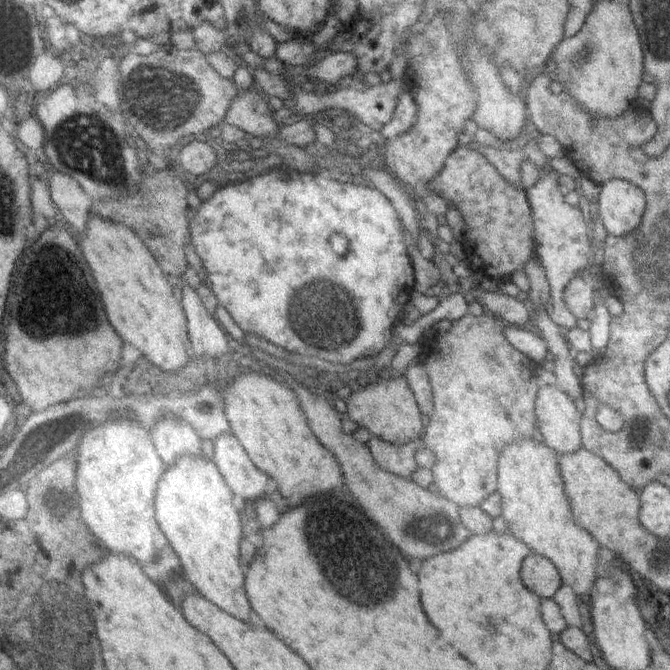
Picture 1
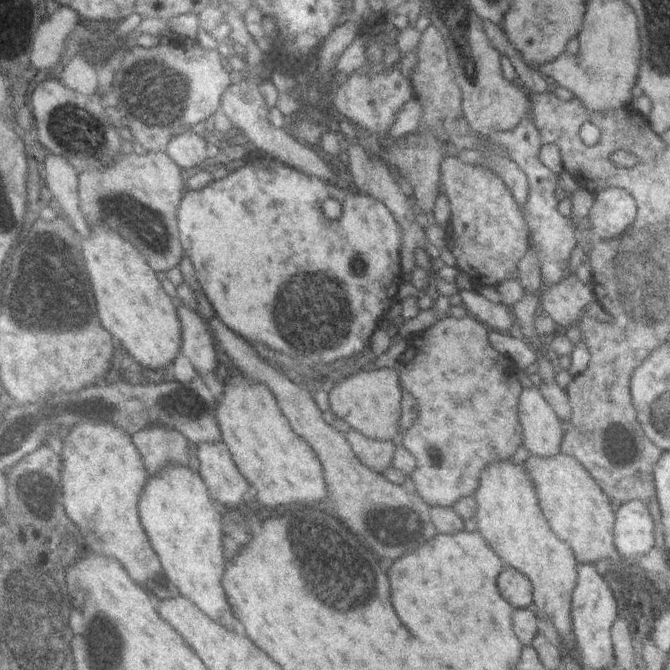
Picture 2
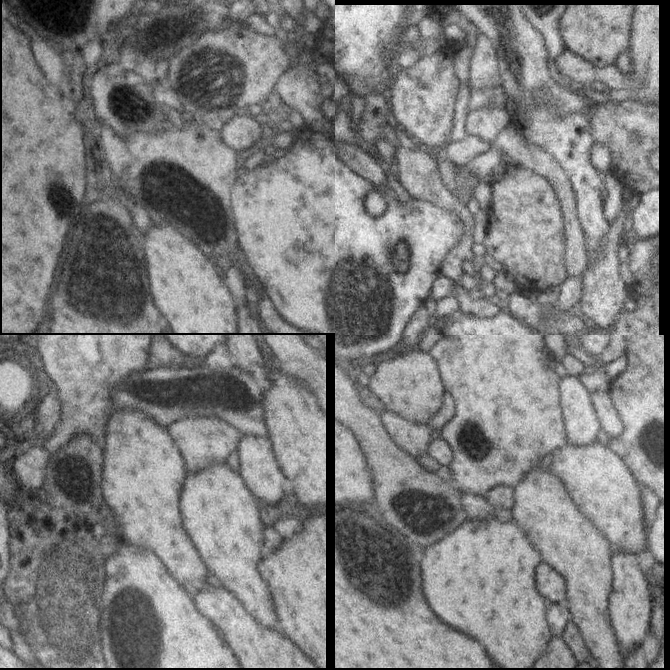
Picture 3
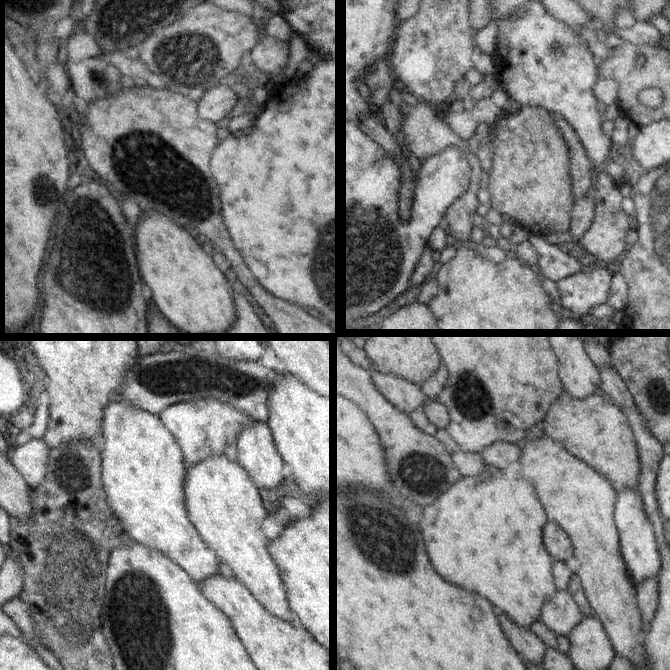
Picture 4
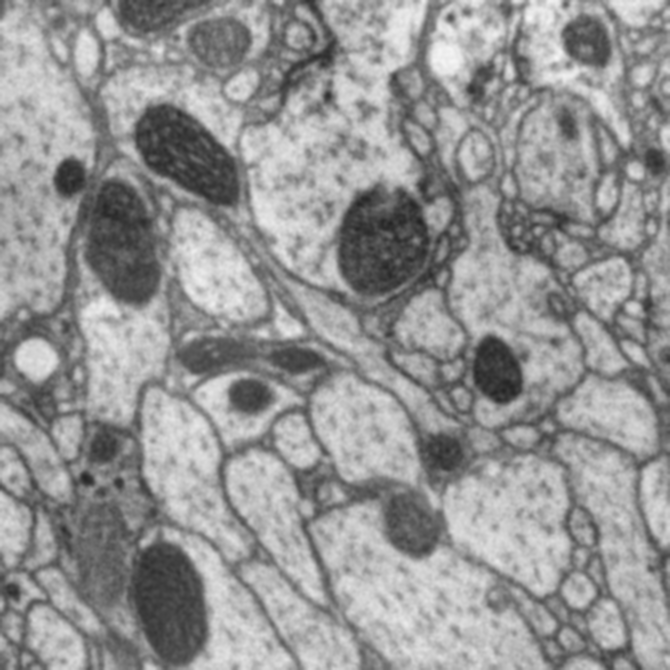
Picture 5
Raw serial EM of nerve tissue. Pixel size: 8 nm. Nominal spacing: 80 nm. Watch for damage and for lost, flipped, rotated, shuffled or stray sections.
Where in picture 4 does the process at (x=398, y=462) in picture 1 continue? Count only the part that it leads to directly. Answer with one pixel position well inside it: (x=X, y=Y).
(x=410, y=397)

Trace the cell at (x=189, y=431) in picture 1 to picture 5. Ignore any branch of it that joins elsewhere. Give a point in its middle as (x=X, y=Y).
(x=243, y=404)

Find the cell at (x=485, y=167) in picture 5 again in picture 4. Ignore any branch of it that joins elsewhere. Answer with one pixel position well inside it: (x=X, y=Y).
(x=311, y=205)

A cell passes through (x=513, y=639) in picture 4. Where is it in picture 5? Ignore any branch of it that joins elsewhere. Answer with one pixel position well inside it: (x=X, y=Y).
(x=545, y=626)

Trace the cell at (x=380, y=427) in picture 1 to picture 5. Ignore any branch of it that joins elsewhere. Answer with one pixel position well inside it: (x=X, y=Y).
(x=424, y=325)

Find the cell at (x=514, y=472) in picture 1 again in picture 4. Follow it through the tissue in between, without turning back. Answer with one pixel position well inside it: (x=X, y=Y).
(x=576, y=496)

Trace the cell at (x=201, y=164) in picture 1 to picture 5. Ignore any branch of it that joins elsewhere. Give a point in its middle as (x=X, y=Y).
(x=242, y=87)

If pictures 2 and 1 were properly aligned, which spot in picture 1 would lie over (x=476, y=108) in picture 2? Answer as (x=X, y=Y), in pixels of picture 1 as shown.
(x=479, y=102)

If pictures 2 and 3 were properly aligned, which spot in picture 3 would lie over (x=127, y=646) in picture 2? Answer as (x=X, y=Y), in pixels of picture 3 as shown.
(x=158, y=626)

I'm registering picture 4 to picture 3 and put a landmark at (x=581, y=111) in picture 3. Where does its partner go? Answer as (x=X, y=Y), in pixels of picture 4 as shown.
(x=575, y=53)

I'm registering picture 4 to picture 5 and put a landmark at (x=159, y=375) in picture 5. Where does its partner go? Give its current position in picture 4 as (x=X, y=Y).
(x=125, y=403)

